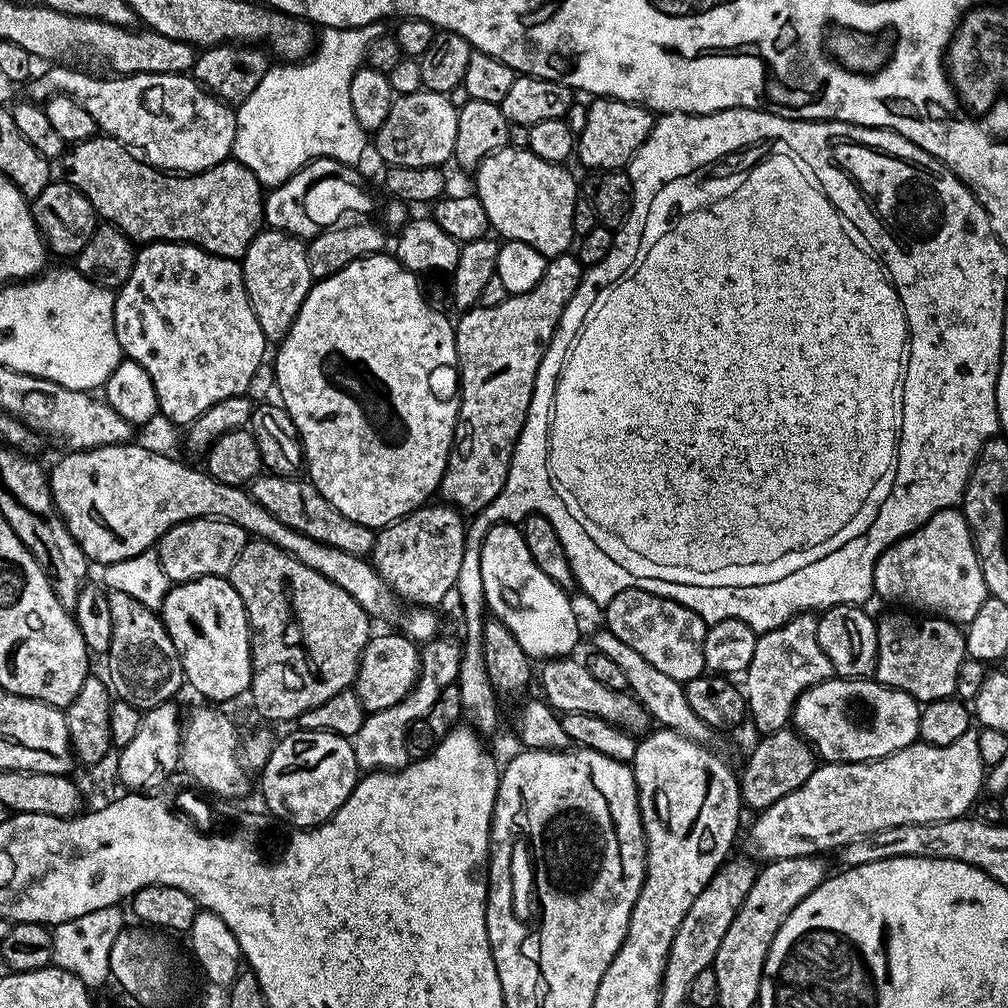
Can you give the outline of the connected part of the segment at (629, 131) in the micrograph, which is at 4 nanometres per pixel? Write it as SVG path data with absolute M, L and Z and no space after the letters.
M596 98L588 104L586 114L586 126L576 137L575 159L581 160L586 167L596 172L614 172L627 169L628 163L634 158L634 154L646 142L654 123L654 116L643 104L631 104L625 100L614 100L611 98Z

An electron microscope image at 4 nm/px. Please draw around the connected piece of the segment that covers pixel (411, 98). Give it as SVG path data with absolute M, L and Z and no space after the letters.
M442 92L408 93L405 96L397 95L390 106L390 114L386 122L374 133L376 140L376 152L385 161L385 165L391 166L444 166L447 160L453 159L454 138L458 134L457 108L448 101L447 95Z

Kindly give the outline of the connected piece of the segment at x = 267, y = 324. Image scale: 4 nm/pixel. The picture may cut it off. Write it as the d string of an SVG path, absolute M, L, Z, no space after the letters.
M261 230L250 242L242 258L242 267L244 285L258 318L258 326L262 326L265 341L284 340L290 326L294 326L294 318L314 283L305 241L287 232Z

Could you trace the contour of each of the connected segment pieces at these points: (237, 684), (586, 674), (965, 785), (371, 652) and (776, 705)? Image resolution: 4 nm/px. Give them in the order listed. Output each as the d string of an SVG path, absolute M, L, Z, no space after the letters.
M203 576L197 580L176 582L168 589L158 615L164 621L164 628L178 650L187 687L201 692L208 702L232 700L249 691L252 687L252 630L248 627L248 615L238 590L234 590L231 580L222 576Z
M548 658L543 661L544 664L538 668L538 684L540 680L540 688L543 699L557 714L575 714L578 716L597 716L600 720L605 720L606 723L612 724L615 728L620 728L624 732L629 732L632 736L643 738L648 735L653 727L654 721L649 716L636 697L631 692L625 690L610 690L610 686L602 686L602 682L598 682L598 678L594 678L594 674L590 674L587 663L583 659L577 658Z
M969 730L966 734L962 734L962 738L958 738L958 742L950 742L950 746L930 746L923 742L917 742L906 746L902 750L898 750L889 756L883 756L881 760L867 760L866 762L854 762L853 764L830 764L821 763L815 770L814 774L810 774L810 778L806 778L806 782L802 782L802 786L798 786L798 790L794 790L790 794L786 794L786 798L778 798L778 802L771 804L769 808L763 809L759 813L760 816L752 824L752 833L749 834L748 840L752 843L752 848L761 856L761 861L771 862L774 860L785 860L786 858L798 858L799 856L816 856L824 854L820 852L828 852L839 850L844 845L854 842L855 840L863 840L865 836L872 836L876 832L882 830L890 830L894 826L906 826L907 824L933 824L934 822L942 822L943 820L958 820L965 815L964 812L976 800L980 788L986 784L986 769L982 762L982 754L978 754L978 731Z
M388 632L385 636L373 635L360 656L354 691L358 694L358 702L362 702L365 713L386 710L402 702L402 698L410 694L420 677L421 649L417 641L396 632Z
M801 614L787 620L781 628L775 628L769 632L759 633L754 646L754 658L750 661L747 672L742 676L742 691L745 700L748 701L748 716L750 724L757 728L757 733L767 734L777 732L789 727L792 712L796 708L798 698L803 692L823 680L833 679L832 663L826 654L822 654L822 646L818 646L818 634L816 633L817 617L812 614Z

